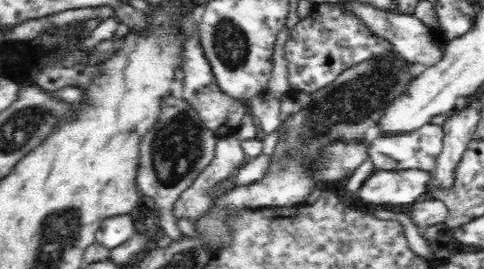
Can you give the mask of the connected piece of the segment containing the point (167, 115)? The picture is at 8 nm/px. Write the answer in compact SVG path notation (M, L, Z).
M173 96L164 99L164 107L162 107L162 115L160 121L147 135L144 135L142 143L140 143L140 161L138 161L137 183L142 189L144 196L150 197L154 201L156 207L157 227L160 227L171 239L178 239L182 232L177 225L177 217L173 211L173 205L178 199L178 195L184 191L198 177L198 173L208 165L208 162L214 155L216 140L220 139L213 131L210 131L195 114L195 111L180 98Z

